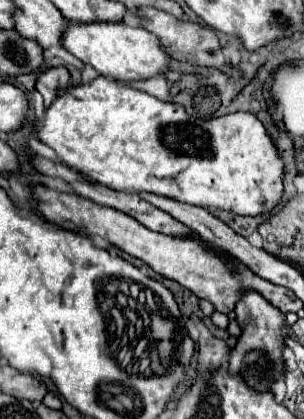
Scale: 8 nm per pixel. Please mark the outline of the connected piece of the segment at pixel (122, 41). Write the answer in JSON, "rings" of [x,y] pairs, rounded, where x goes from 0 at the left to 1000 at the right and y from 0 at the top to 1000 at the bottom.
{"rings":[[[217,50],[204,79],[204,112],[263,141],[283,155],[303,155],[329,179],[382,193],[447,193],[447,189],[493,189],[533,179],[553,165],[559,136],[520,112],[520,93],[493,84],[493,74],[467,64],[428,64],[414,55],[257,55]]]}

